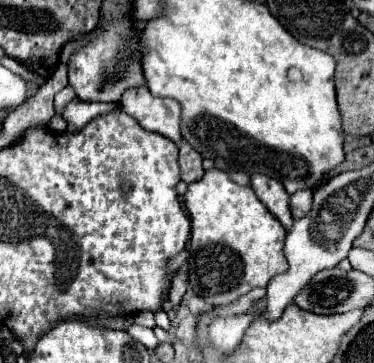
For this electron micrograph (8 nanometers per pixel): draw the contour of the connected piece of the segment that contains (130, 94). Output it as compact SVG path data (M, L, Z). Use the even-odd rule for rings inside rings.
M148 86L128 88L120 100L120 108L134 116L142 128L180 142L180 104L176 100L156 98Z

